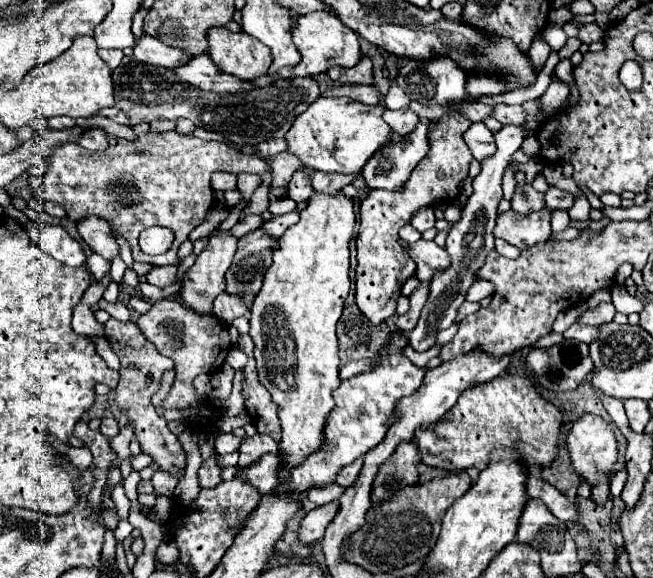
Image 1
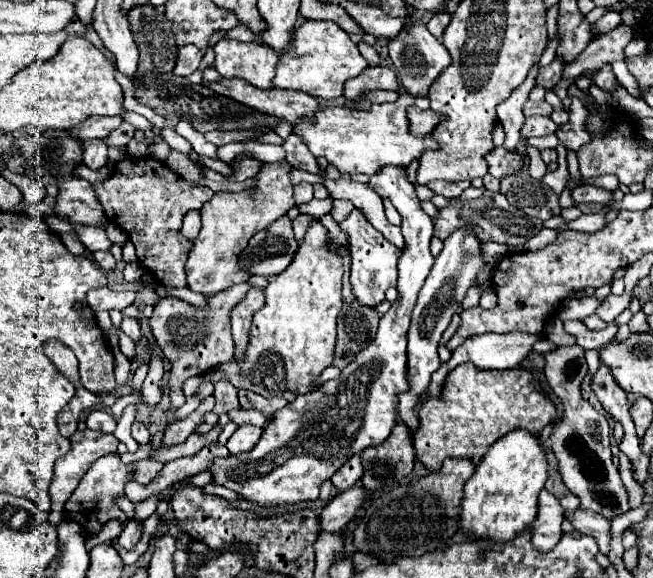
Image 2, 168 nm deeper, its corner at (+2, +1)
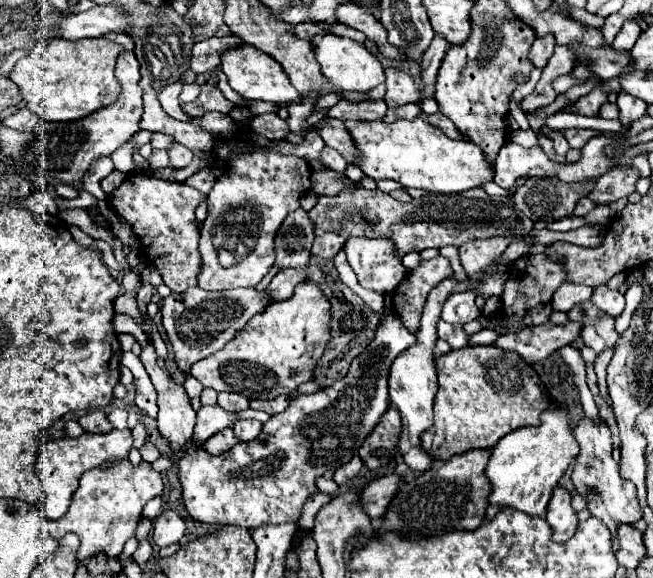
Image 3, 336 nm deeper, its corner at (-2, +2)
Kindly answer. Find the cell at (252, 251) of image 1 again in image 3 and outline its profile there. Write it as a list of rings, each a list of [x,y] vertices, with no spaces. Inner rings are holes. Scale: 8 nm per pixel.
[[[297,208],[291,212],[275,234],[275,266],[301,268],[309,262],[313,244],[313,228],[307,212]]]

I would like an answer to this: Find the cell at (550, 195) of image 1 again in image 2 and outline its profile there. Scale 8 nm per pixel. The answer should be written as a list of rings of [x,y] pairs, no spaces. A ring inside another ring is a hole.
[[[579,185],[573,189],[573,201],[605,205],[605,203],[613,201],[613,191],[605,191],[601,187],[593,187],[593,185]]]

